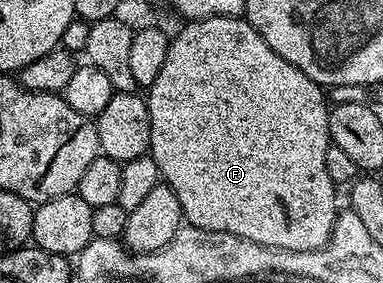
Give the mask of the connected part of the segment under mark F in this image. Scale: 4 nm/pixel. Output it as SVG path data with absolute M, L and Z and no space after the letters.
M202 17L199 21L188 20L176 37L170 38L168 54L162 64L160 74L146 90L145 100L149 107L151 124L151 147L149 155L157 163L160 178L171 188L173 195L181 203L184 222L205 231L225 231L229 235L265 247L288 249L291 252L315 252L327 244L334 229L337 206L335 192L337 186L325 171L325 151L331 145L329 135L329 101L324 90L309 75L297 71L293 63L281 59L261 35L243 17Z

